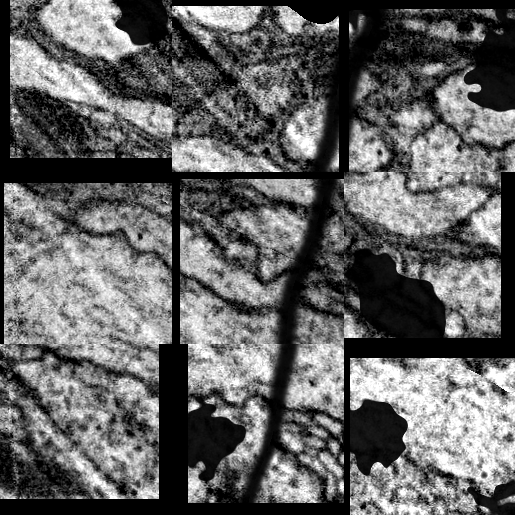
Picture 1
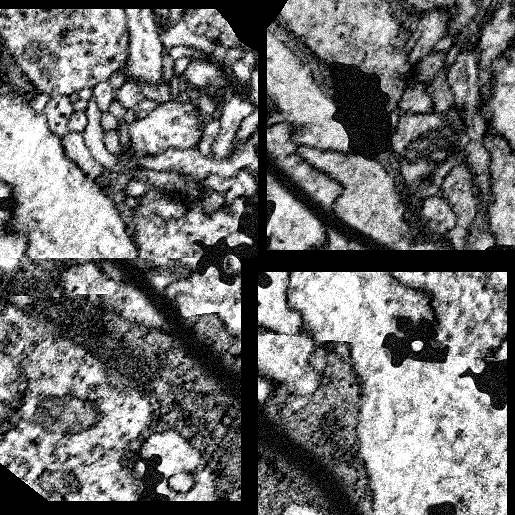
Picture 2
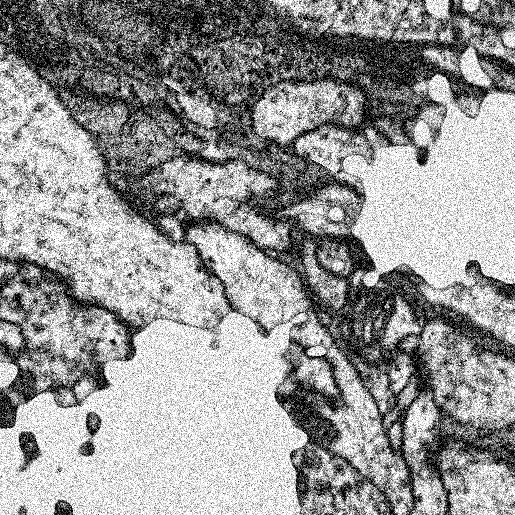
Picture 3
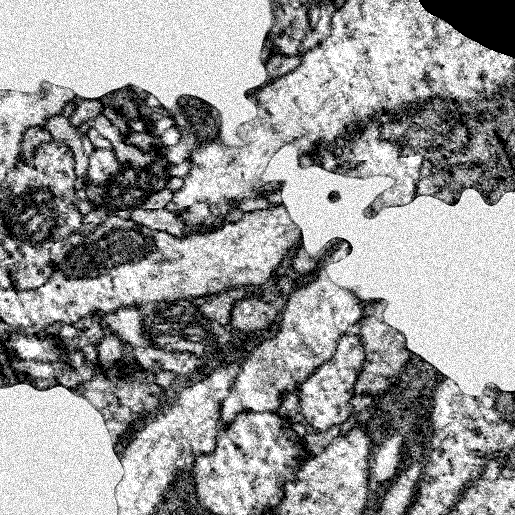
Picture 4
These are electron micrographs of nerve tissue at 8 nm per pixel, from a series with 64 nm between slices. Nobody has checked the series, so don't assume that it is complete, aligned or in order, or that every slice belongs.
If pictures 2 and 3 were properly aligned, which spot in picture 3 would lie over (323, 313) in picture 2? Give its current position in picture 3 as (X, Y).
(159, 252)

